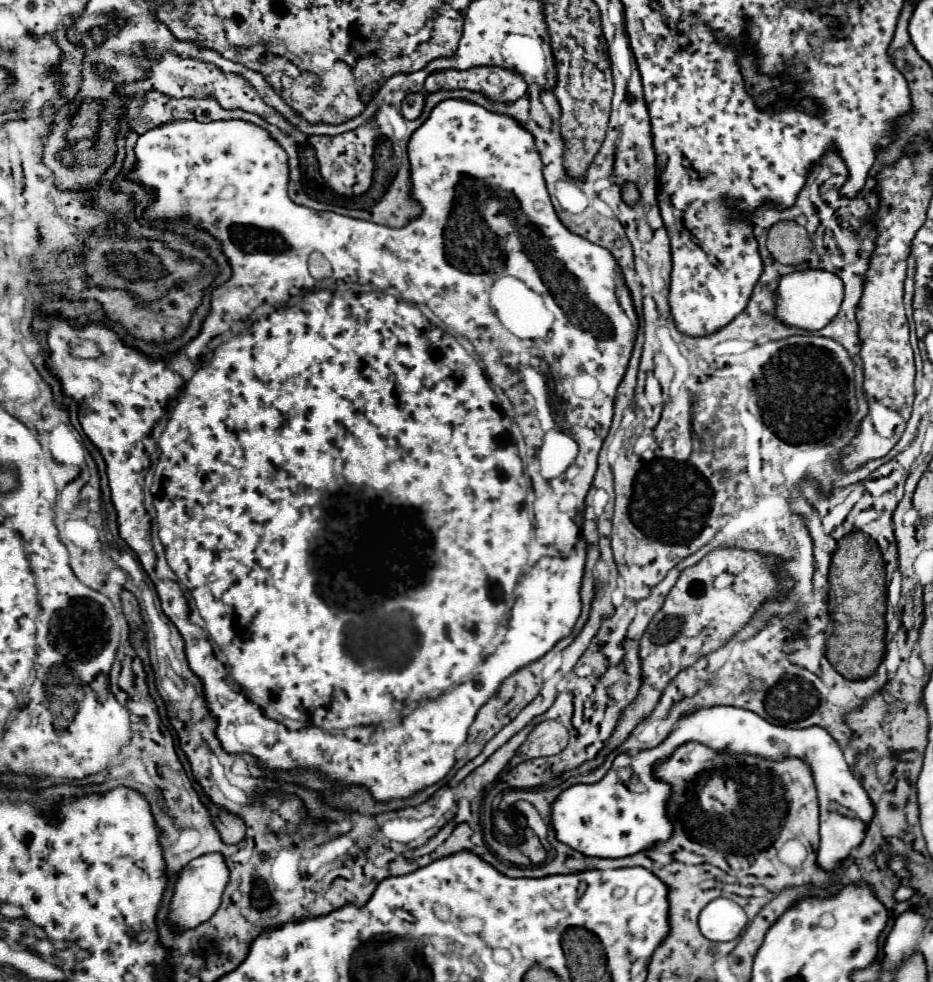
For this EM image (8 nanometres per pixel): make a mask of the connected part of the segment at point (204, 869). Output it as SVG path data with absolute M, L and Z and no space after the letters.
M206 853L202 857L192 859L178 875L176 893L170 905L172 907L170 923L174 927L196 927L198 923L204 923L206 919L210 919L220 905L228 877L230 877L230 871L220 853Z

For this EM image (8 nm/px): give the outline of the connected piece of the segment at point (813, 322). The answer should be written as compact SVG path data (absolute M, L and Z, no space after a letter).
M812 267L794 271L794 273L782 275L778 279L774 317L786 327L818 331L818 329L826 327L836 317L840 303L842 303L842 295L844 295L844 287L836 273L826 271L826 269L812 269Z

